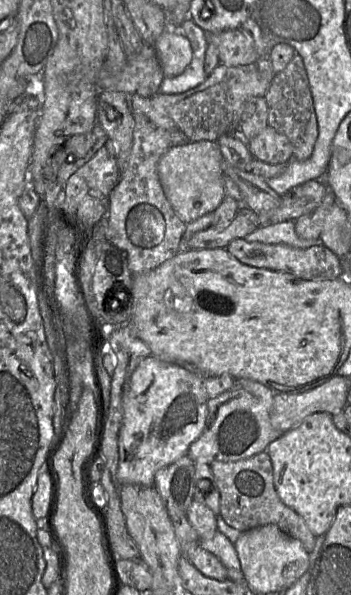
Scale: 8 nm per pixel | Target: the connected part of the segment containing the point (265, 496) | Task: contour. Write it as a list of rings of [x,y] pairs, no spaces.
[[[267,451],[239,461],[213,461],[210,463],[210,468],[220,493],[220,517],[227,525],[241,533],[265,525],[276,525],[289,536],[298,539],[308,554],[314,550],[316,537],[303,518],[286,506],[278,496],[273,482],[272,462]]]

